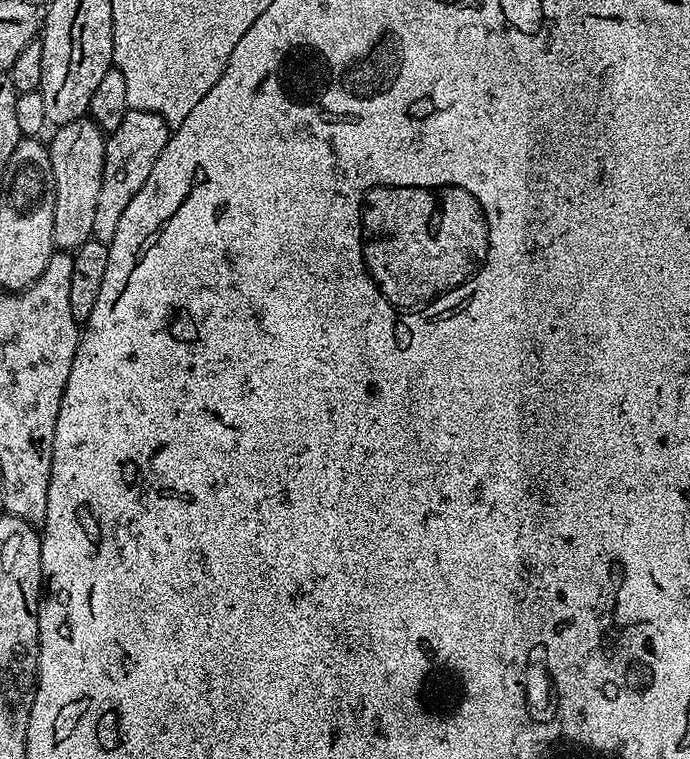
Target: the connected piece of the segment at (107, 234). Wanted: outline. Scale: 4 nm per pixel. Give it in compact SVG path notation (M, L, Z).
M133 108L128 109L118 130L107 133L104 142L106 154L102 166L102 190L98 190L98 210L94 210L93 240L101 240L106 245L112 243L114 230L118 230L118 218L122 218L122 210L130 206L134 194L138 194L146 178L150 178L150 170L154 170L154 162L158 162L158 154L162 154L169 135L170 125L158 114Z

